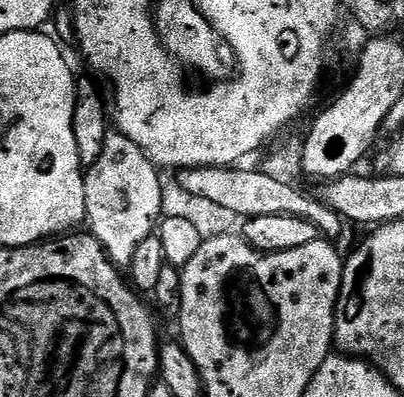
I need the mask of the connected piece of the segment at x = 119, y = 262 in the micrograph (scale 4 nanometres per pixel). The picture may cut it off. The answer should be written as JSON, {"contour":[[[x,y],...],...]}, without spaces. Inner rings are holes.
{"contour":[[[110,132],[106,135],[104,152],[100,152],[100,160],[92,164],[85,171],[86,180],[86,222],[89,233],[106,250],[110,261],[119,268],[129,267],[132,256],[136,256],[136,248],[140,243],[148,240],[148,236],[155,233],[154,221],[163,217],[161,210],[161,180],[163,175],[159,167],[155,166],[139,146],[119,132]]]}

